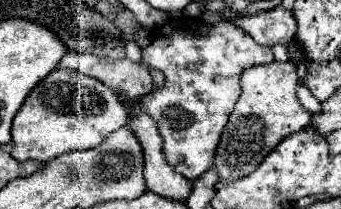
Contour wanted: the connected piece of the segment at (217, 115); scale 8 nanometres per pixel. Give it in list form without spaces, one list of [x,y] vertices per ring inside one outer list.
[[[180,16],[180,18],[172,18],[166,26],[186,26],[186,28],[178,28],[170,36],[156,36],[154,42],[142,50],[142,62],[162,70],[166,74],[166,84],[142,96],[140,106],[148,116],[156,120],[158,132],[164,138],[164,156],[168,164],[188,180],[196,180],[202,172],[212,168],[212,156],[216,152],[220,132],[226,126],[236,100],[240,98],[240,74],[250,66],[272,62],[274,54],[270,46],[256,44],[250,34],[246,34],[242,28],[230,22],[206,24],[200,18]]]

